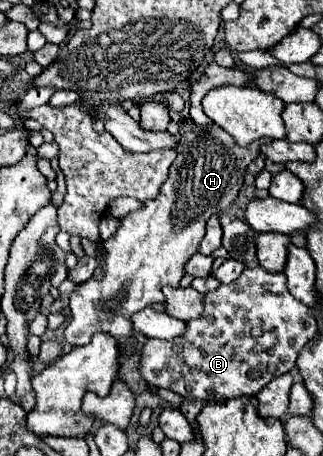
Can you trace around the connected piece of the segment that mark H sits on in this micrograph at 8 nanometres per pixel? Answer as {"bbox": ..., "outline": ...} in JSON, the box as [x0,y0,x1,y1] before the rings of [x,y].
{"bbox":[64,123,260,351],"outline":[[[212,123],[206,129],[200,127],[198,133],[182,129],[176,153],[178,153],[178,157],[170,167],[168,181],[162,185],[162,197],[158,197],[156,201],[144,203],[142,209],[132,211],[128,217],[124,217],[120,221],[122,225],[116,231],[116,235],[102,243],[104,253],[106,253],[106,257],[102,259],[104,275],[96,275],[94,279],[82,283],[70,295],[70,317],[72,319],[64,331],[64,337],[70,345],[78,347],[78,345],[90,343],[90,337],[94,333],[110,333],[118,341],[120,351],[132,351],[136,347],[136,339],[134,339],[136,331],[132,325],[132,315],[154,303],[166,305],[166,299],[160,289],[164,285],[172,285],[172,287],[180,285],[186,261],[190,259],[190,255],[194,255],[198,251],[198,243],[202,239],[206,221],[214,213],[228,209],[230,203],[236,199],[240,187],[244,185],[246,167],[260,155],[260,145],[258,145],[258,141],[254,141],[254,143],[250,143],[250,147],[238,147],[234,143],[234,139],[230,139],[230,135],[226,135],[226,131],[222,131],[218,125]]]}

